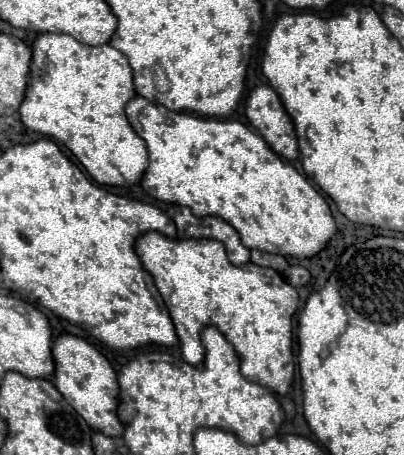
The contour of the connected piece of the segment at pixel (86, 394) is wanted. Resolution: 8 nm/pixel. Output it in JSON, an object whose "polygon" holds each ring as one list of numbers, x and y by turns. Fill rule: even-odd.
{"polygon":[[72,334,58,336,52,346,52,354,56,362,54,386,66,398,66,402,88,422,92,430,98,430,104,436,122,436,124,426,116,414,120,388,117,373,114,372,107,358,100,354,92,344]]}

